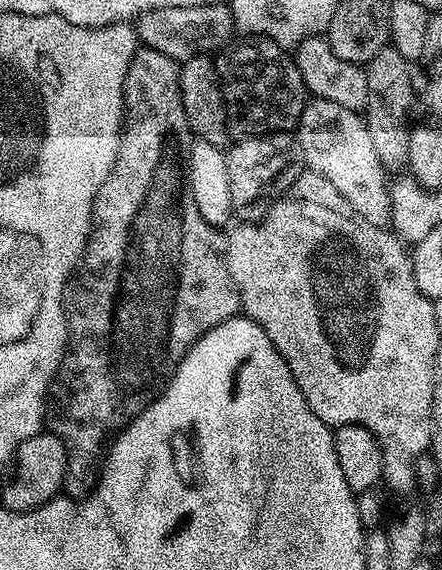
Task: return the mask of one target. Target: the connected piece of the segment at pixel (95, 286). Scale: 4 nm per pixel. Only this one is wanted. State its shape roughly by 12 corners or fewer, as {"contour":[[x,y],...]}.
{"contour":[[140,46],[63,292],[62,494],[240,314],[180,64]]}

